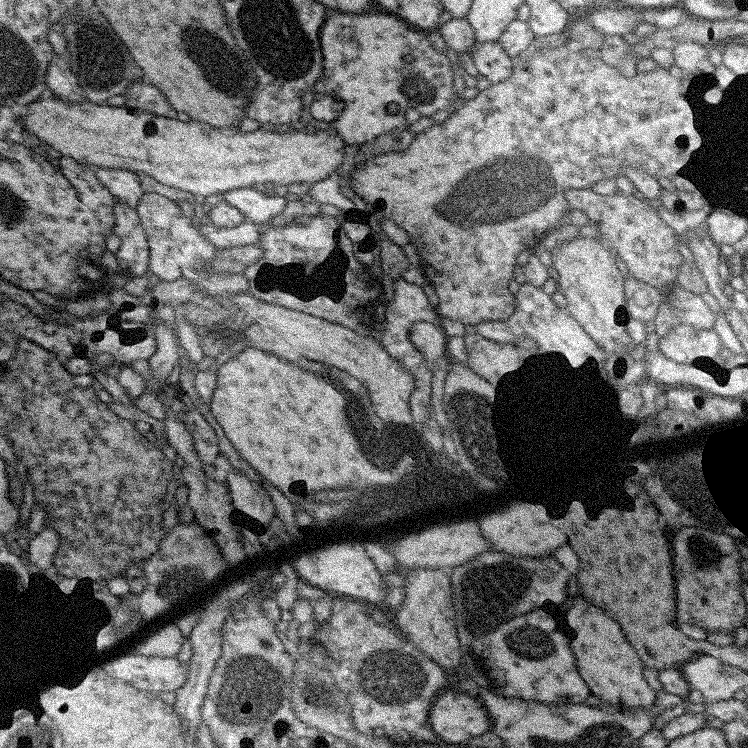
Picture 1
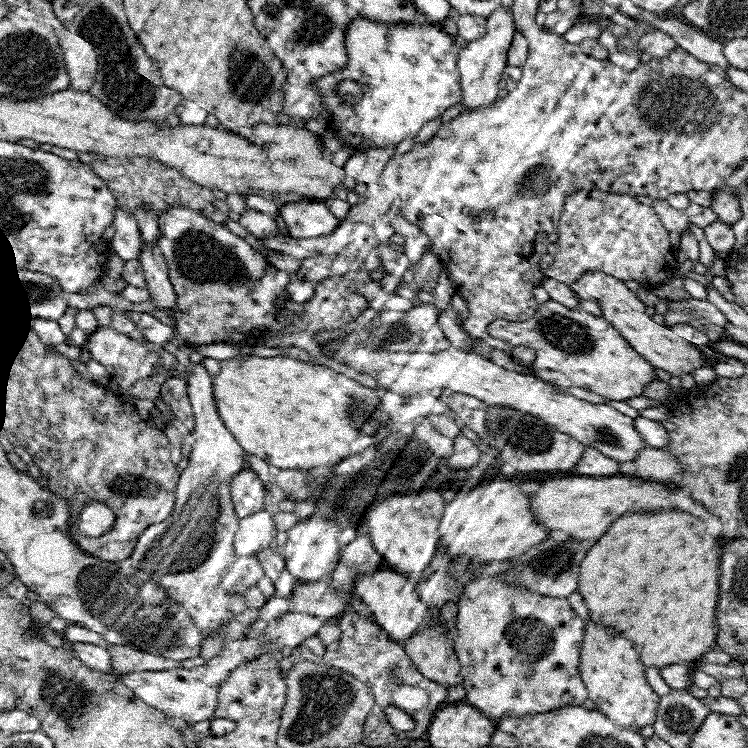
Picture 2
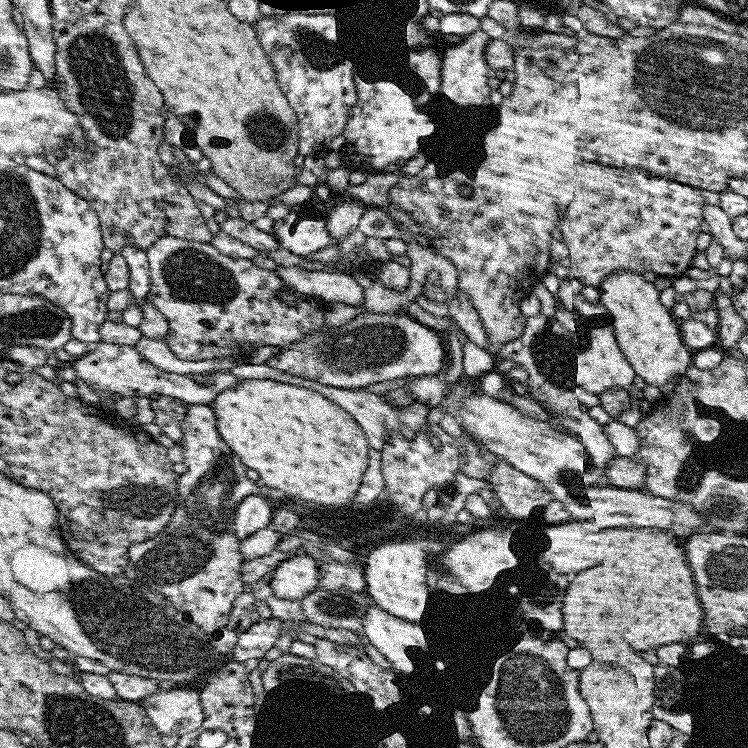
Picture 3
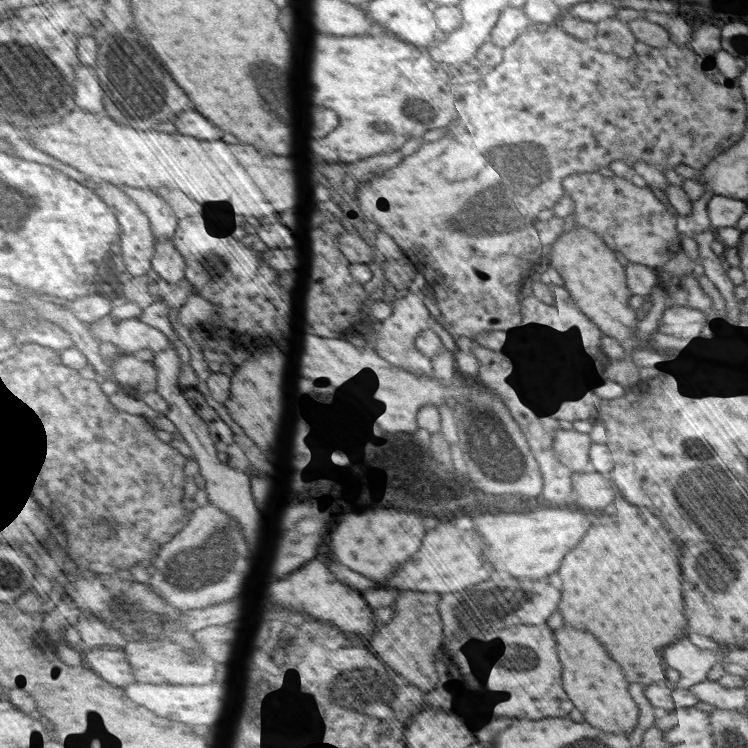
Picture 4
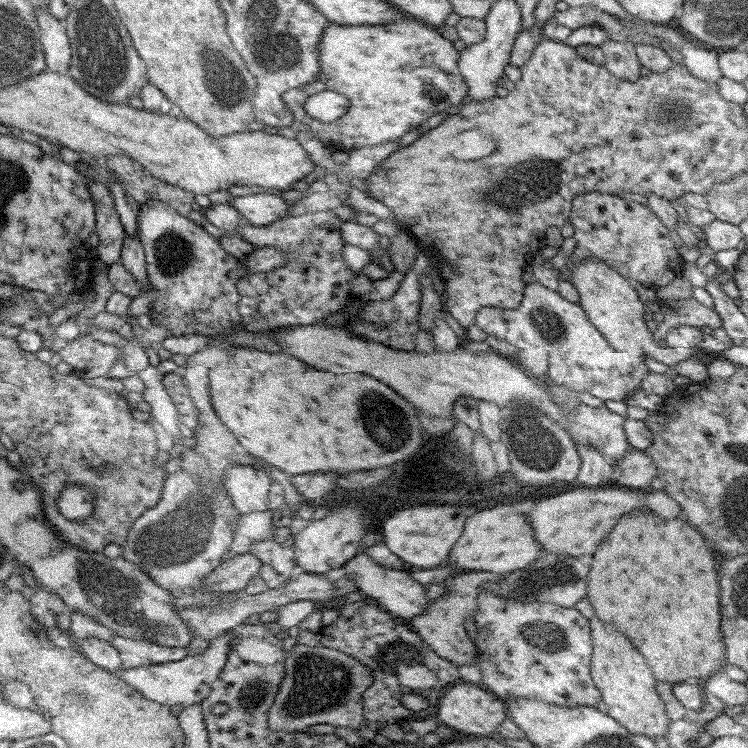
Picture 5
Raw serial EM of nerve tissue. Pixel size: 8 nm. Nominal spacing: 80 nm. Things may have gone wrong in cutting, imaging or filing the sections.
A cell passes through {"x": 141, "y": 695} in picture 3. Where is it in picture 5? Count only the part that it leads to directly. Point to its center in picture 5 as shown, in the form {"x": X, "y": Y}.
{"x": 136, "y": 653}

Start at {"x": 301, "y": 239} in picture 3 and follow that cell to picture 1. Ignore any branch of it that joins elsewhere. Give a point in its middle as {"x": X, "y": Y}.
{"x": 260, "y": 206}

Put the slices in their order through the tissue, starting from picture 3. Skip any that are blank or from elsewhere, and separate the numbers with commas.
3, 2, 5, 4, 1

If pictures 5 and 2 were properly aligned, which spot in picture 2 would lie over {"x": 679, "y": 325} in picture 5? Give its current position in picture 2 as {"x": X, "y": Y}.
{"x": 678, "y": 320}

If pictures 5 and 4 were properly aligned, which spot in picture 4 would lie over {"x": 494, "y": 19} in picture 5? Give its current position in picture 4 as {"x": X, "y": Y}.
{"x": 469, "y": 3}

